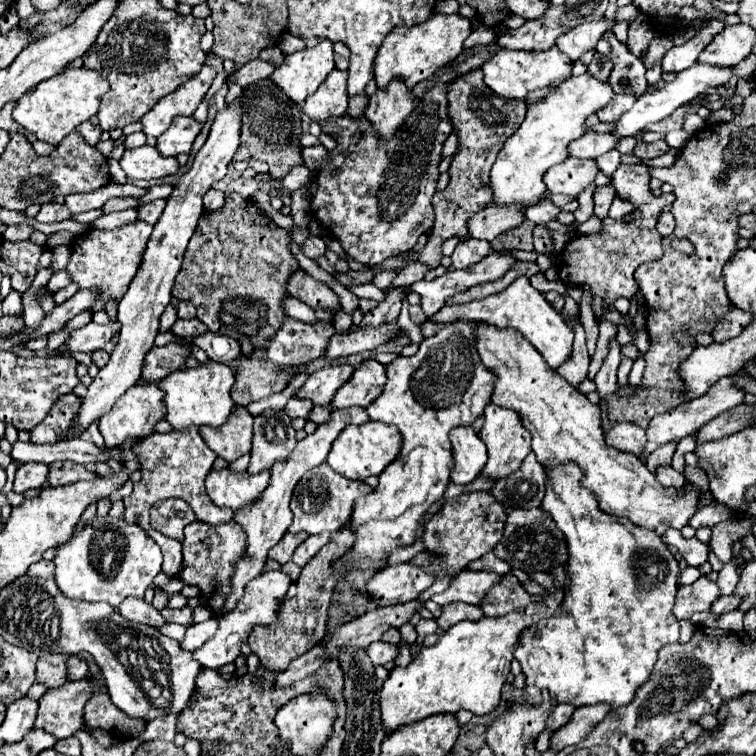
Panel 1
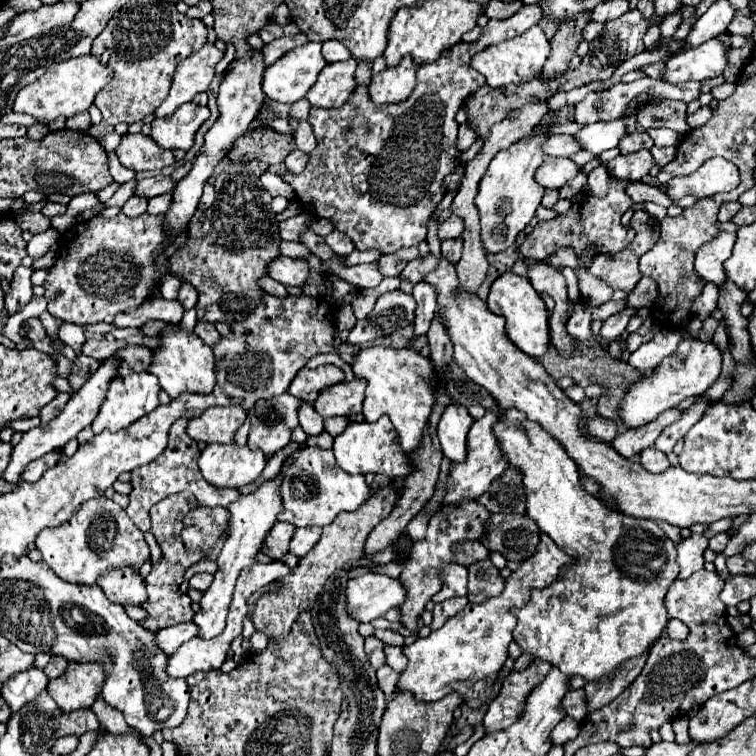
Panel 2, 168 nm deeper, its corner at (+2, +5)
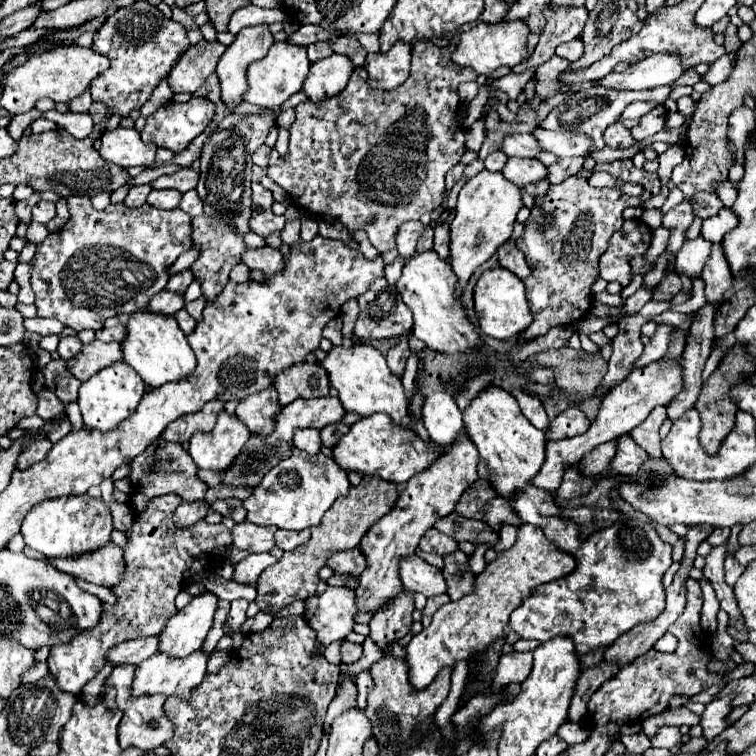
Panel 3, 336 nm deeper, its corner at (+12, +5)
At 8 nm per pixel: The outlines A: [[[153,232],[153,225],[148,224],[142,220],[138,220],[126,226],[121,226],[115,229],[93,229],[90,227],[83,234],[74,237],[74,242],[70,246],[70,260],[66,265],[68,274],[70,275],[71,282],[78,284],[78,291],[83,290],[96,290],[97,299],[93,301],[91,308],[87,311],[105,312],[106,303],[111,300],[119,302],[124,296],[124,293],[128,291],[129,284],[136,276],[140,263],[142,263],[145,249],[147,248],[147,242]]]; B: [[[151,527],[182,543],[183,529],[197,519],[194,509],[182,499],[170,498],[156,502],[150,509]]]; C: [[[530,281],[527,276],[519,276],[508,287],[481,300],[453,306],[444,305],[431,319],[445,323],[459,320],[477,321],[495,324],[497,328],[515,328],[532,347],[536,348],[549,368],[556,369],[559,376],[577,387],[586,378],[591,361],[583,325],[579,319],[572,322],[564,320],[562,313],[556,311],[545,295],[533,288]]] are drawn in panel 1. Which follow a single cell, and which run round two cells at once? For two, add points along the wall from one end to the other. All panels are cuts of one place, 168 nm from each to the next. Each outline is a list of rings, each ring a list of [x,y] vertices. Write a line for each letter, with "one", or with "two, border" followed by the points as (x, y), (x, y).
A: one
B: one
C: two, border (567, 322), (566, 325), (573, 335), (571, 351), (556, 369)

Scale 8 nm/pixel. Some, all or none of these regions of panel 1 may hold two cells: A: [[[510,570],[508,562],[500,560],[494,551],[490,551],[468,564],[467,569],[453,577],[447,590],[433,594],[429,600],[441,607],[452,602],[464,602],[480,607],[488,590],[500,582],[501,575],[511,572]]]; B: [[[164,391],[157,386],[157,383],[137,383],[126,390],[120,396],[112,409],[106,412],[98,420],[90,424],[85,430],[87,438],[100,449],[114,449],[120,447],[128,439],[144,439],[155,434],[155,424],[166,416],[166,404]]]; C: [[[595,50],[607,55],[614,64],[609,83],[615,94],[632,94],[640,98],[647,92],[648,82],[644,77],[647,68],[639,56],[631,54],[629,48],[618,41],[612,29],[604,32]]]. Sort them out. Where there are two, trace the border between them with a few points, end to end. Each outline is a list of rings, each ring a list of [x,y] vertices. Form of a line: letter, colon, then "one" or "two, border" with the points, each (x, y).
A: two, border (466, 569), (494, 571), (500, 575)
B: two, border (99, 419), (97, 429), (107, 448)
C: one

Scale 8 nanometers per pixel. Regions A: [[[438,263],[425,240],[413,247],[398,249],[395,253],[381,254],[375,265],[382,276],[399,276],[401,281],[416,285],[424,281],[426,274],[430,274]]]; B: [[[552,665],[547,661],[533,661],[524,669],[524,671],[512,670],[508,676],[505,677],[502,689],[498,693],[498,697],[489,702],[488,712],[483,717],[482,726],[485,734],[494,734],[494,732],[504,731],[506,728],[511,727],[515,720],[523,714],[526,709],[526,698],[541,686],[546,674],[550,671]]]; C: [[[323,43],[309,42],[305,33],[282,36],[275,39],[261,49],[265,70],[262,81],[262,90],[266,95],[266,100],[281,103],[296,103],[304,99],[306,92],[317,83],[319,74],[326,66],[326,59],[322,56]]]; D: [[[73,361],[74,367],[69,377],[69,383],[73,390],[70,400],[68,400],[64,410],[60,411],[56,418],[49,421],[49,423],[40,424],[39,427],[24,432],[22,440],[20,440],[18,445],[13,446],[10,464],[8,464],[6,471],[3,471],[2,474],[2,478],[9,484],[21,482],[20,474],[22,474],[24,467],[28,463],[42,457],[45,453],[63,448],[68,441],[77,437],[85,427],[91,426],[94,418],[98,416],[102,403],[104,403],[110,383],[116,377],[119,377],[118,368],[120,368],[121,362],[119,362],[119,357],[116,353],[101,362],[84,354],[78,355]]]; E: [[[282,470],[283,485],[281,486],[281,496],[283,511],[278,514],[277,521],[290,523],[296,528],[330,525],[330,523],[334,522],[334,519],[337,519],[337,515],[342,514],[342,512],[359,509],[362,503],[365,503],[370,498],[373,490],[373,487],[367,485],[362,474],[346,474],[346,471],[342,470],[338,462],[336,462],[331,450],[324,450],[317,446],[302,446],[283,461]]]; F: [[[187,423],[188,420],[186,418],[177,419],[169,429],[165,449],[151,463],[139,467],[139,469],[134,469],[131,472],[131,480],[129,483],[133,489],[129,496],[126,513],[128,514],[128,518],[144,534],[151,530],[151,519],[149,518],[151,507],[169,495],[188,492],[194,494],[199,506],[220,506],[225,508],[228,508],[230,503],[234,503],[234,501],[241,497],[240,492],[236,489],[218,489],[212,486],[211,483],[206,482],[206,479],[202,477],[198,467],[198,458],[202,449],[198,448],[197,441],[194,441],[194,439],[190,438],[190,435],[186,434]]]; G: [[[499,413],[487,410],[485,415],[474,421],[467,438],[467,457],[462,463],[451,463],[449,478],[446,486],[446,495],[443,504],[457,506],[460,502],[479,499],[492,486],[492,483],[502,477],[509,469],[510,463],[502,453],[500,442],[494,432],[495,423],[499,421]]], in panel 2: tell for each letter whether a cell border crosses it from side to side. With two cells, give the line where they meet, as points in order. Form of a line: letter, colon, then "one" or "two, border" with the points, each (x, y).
A: two, border (430, 254), (422, 258), (414, 258), (400, 272), (399, 276)
B: one
C: two, border (308, 42), (291, 48), (265, 68)
D: two, border (101, 362), (87, 378), (73, 392)
E: one
F: one
G: one

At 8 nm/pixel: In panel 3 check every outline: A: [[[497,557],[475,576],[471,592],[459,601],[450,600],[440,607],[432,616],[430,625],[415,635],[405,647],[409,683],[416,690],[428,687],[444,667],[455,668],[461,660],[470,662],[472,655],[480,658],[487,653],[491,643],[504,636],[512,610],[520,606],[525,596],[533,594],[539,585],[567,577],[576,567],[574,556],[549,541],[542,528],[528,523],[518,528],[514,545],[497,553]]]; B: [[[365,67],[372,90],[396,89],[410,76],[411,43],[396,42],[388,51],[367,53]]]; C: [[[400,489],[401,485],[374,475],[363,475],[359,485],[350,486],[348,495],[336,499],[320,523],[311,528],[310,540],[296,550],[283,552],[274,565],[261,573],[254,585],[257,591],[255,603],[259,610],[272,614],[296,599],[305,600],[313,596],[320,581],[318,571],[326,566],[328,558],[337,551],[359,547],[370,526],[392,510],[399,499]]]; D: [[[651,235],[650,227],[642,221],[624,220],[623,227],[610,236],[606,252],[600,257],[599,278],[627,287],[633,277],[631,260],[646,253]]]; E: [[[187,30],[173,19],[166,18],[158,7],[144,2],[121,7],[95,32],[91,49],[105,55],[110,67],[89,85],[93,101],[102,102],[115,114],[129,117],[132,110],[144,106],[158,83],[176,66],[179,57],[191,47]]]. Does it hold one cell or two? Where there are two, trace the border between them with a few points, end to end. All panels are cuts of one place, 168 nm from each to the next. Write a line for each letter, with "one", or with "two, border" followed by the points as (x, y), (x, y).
A: one
B: one
C: one
D: one
E: one

